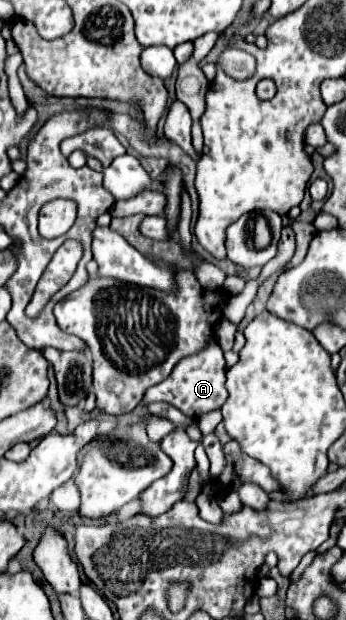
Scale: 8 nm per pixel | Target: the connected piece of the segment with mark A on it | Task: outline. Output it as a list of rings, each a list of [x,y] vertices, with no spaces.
[[[213,342],[209,344],[209,348],[205,348],[205,352],[199,352],[197,356],[181,360],[181,364],[177,364],[177,368],[169,374],[167,380],[149,388],[143,396],[143,404],[149,406],[153,402],[169,402],[175,408],[179,408],[185,416],[197,418],[201,412],[209,412],[225,404],[229,396],[225,388],[225,370],[227,366],[225,366],[223,350],[219,348],[217,342]]]

